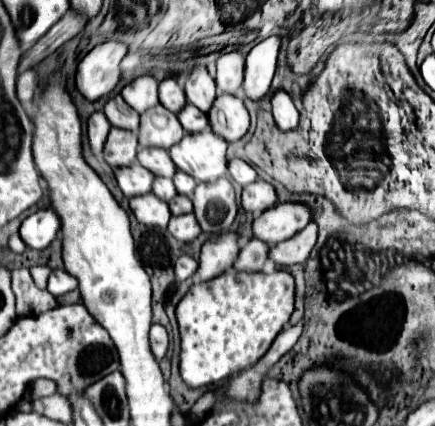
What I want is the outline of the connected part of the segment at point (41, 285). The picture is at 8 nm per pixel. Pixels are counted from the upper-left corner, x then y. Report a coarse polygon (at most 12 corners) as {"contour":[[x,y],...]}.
{"contour":[[30,267],[38,289],[46,289],[50,267]]}

